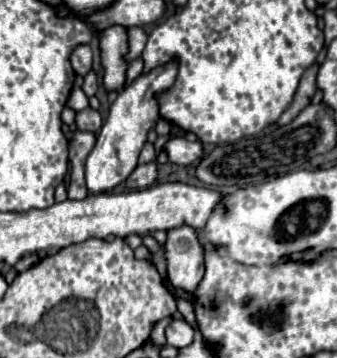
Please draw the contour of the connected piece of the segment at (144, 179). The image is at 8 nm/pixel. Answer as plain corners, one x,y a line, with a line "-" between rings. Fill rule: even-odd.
146,163
146,165
138,165
130,177
126,179
126,187
128,189
146,189
156,181
156,163

